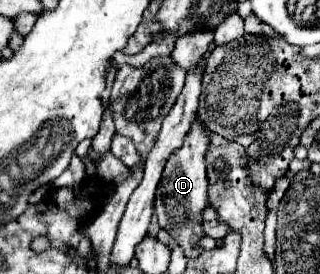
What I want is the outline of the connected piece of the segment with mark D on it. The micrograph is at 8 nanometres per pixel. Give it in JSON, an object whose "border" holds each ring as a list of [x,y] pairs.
{"border":[[[196,118],[188,130],[188,136],[184,136],[184,144],[168,158],[154,200],[154,210],[160,226],[166,228],[176,238],[178,246],[184,248],[184,254],[188,258],[198,256],[202,252],[198,240],[204,236],[200,222],[202,222],[202,210],[208,206],[208,178],[206,178],[208,146],[210,146],[210,134],[204,122]]]}

